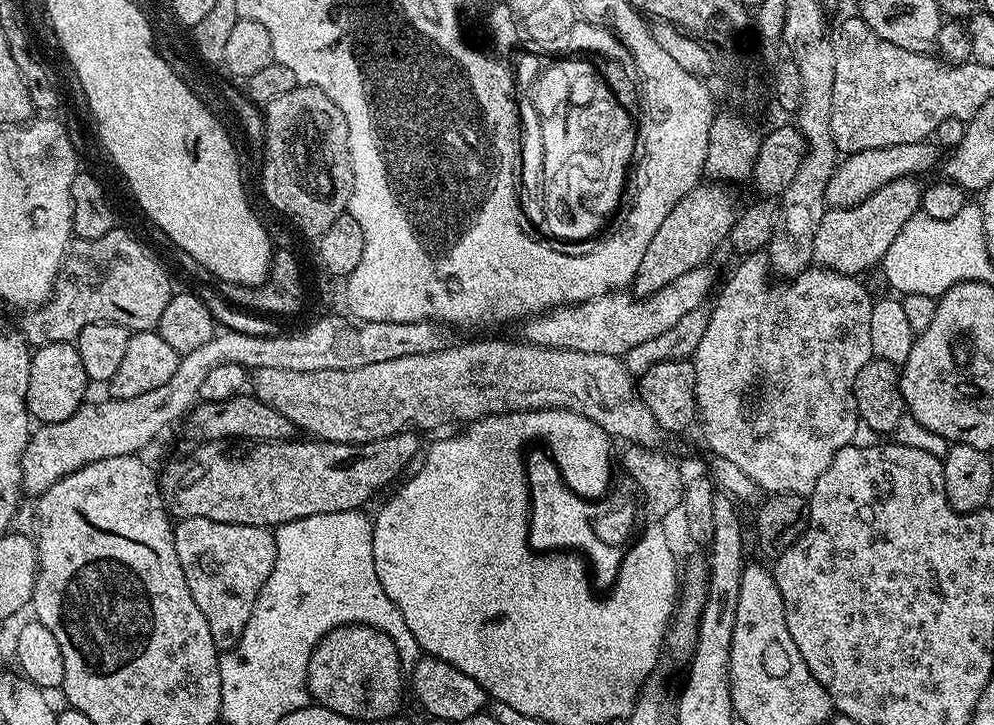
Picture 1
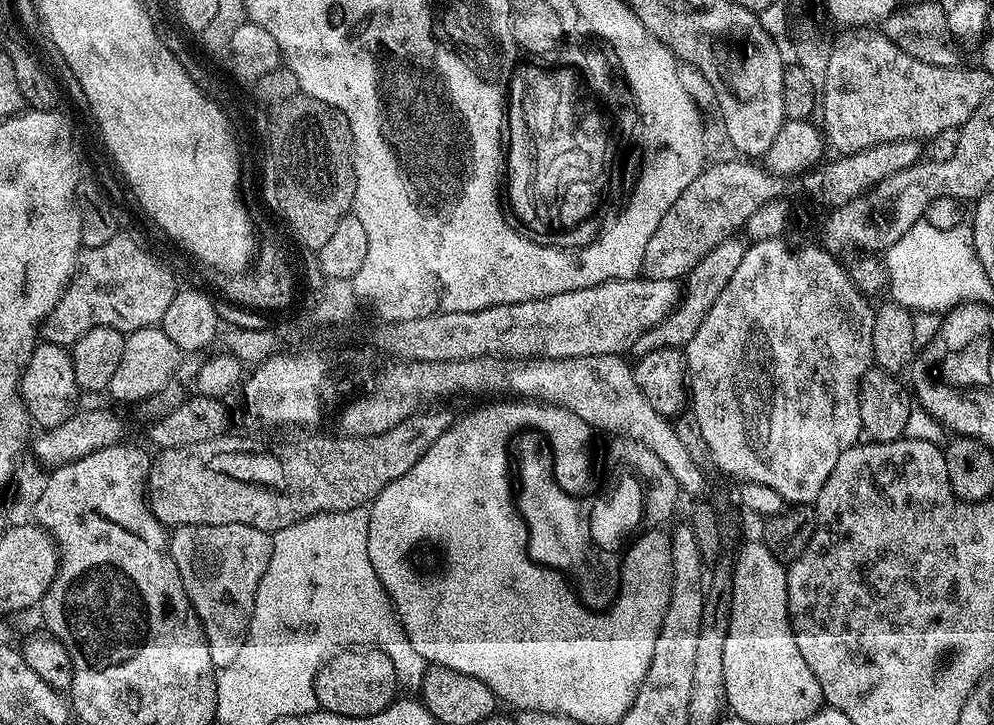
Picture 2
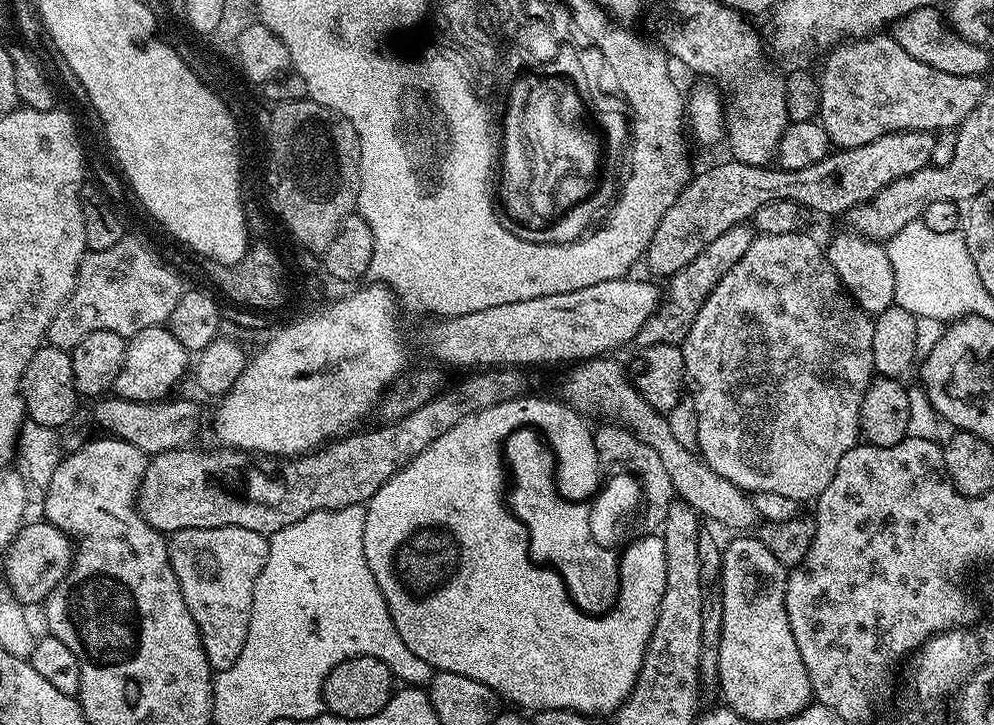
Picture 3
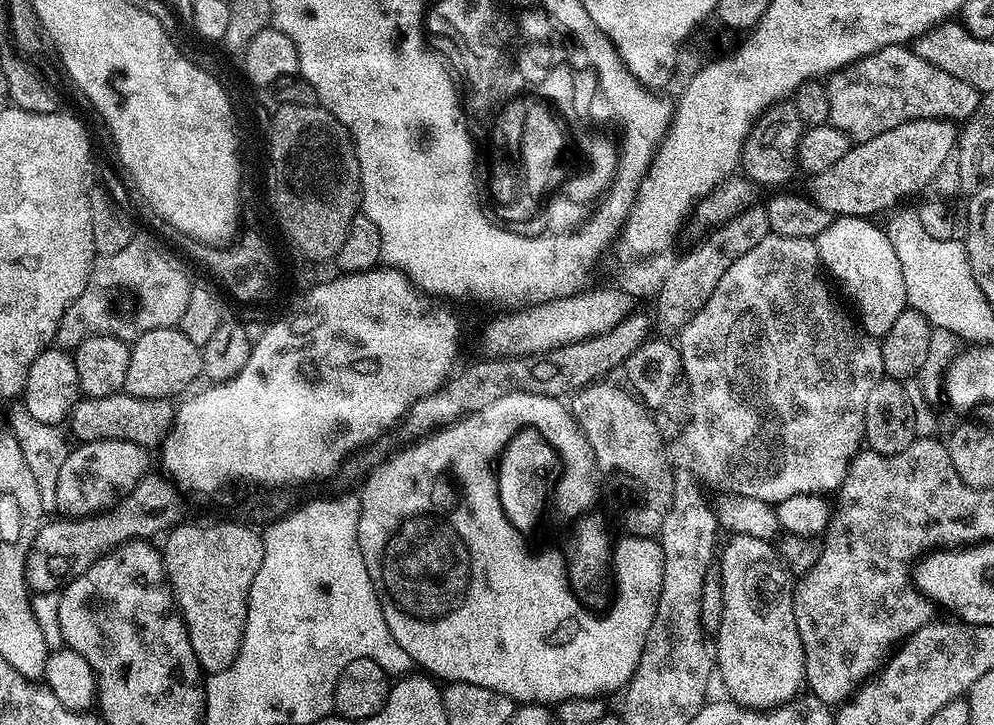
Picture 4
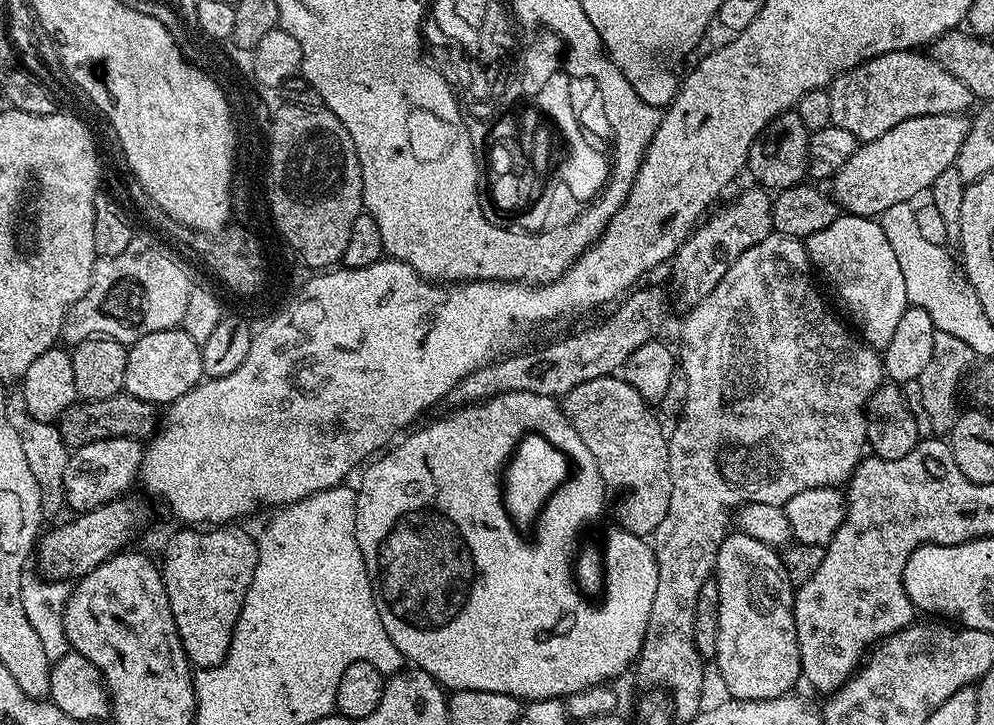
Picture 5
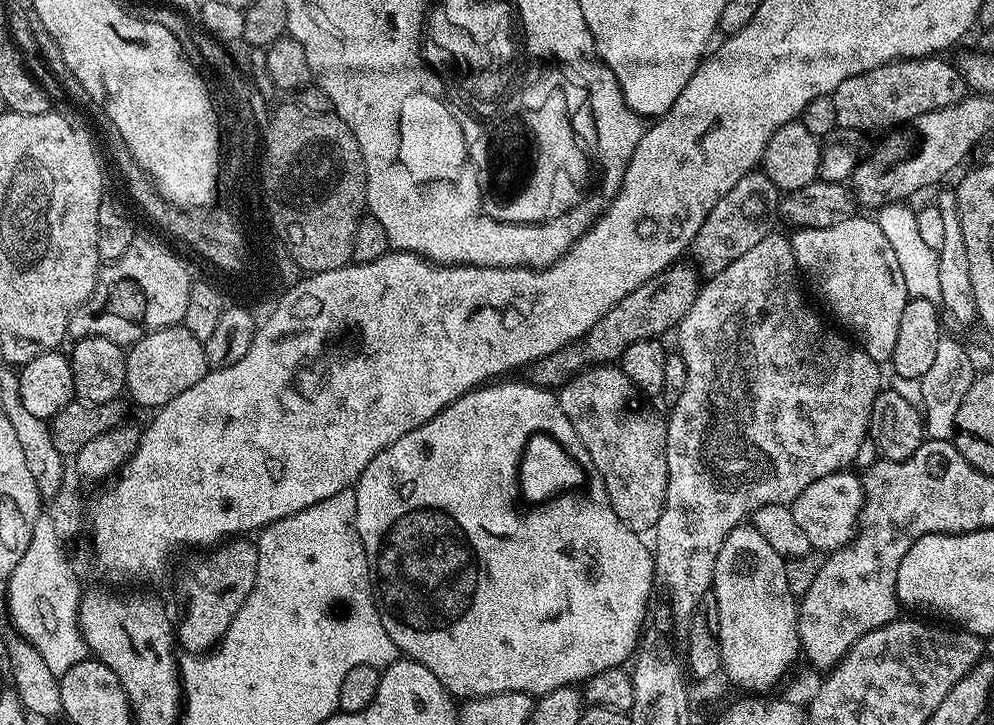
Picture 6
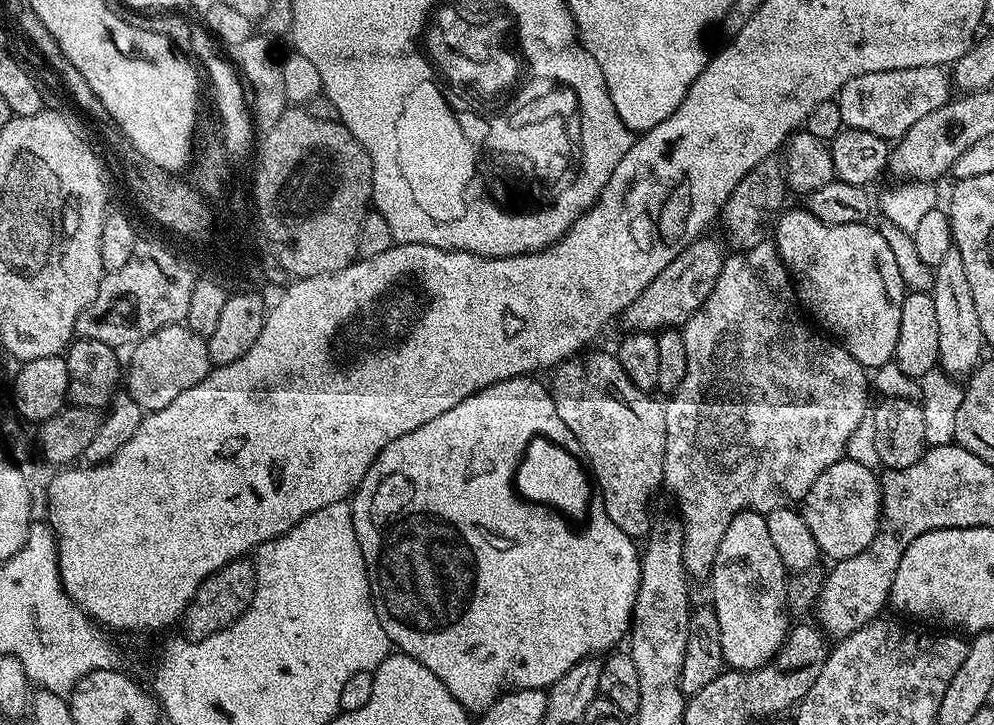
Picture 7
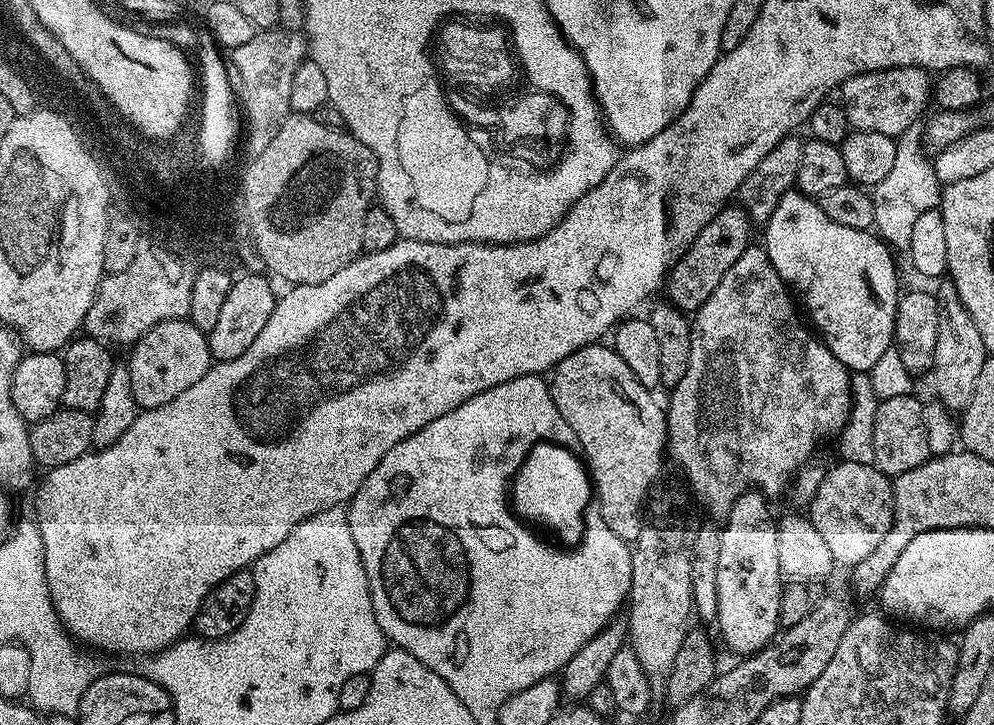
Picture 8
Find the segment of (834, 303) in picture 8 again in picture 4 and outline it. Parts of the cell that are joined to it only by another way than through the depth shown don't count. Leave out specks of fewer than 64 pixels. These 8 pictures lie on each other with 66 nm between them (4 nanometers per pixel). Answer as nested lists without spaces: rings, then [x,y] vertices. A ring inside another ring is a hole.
[[[837,216],[815,242],[827,275],[833,281],[836,279],[844,287],[845,294],[856,303],[859,323],[870,335],[883,338],[886,330],[894,326],[898,314],[908,307],[908,299],[906,282],[902,282],[898,274],[876,276],[876,228],[872,224],[875,223],[871,219],[862,216]]]

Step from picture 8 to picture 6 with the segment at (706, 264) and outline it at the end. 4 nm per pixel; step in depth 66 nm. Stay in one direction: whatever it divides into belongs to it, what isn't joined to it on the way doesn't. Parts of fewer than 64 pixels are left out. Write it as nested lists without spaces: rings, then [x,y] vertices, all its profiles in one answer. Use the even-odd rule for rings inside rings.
[[[677,262],[672,267],[662,270],[654,278],[642,282],[638,290],[630,290],[618,306],[611,308],[581,340],[573,340],[571,344],[562,346],[554,354],[534,361],[530,366],[531,383],[549,390],[559,389],[571,376],[598,364],[612,364],[619,361],[620,355],[634,342],[655,340],[663,337],[663,332],[675,329],[686,318],[690,306],[694,306],[694,298],[698,298],[702,276],[691,263]]]

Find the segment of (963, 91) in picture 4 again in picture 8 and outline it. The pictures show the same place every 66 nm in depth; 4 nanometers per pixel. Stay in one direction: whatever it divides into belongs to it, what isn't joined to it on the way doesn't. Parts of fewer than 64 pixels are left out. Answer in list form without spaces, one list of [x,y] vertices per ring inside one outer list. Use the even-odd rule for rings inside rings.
[[[887,68],[850,78],[840,85],[838,100],[855,131],[877,132],[897,138],[911,123],[924,116],[924,107],[933,99],[933,87],[929,73],[923,68]]]

